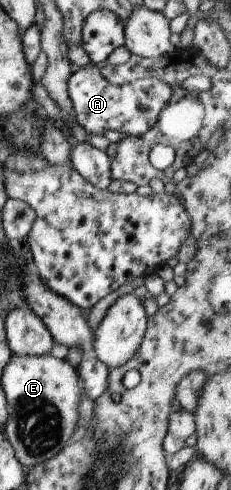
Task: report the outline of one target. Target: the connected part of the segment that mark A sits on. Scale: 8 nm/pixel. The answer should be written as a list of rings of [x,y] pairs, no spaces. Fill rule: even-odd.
[[[91,63],[74,68],[68,86],[75,119],[88,135],[105,135],[107,131],[119,131],[128,137],[142,136],[157,125],[159,114],[172,94],[172,87],[168,83],[161,78],[149,78],[145,74],[128,84],[109,83],[101,75],[101,66]]]

